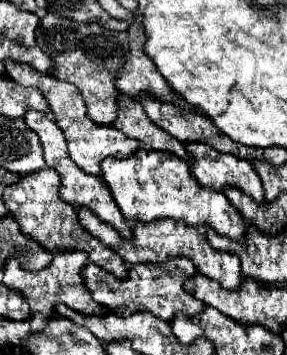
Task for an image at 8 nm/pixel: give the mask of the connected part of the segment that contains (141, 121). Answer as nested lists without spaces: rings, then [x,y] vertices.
[[[127,96],[119,98],[119,116],[113,122],[113,126],[117,130],[121,130],[125,136],[145,142],[147,150],[171,152],[171,154],[179,156],[181,160],[185,160],[187,164],[195,162],[193,156],[187,152],[187,148],[183,144],[179,144],[179,140],[175,140],[171,134],[157,128],[147,118],[147,114],[143,112],[141,102],[135,100],[135,98],[127,98]]]

